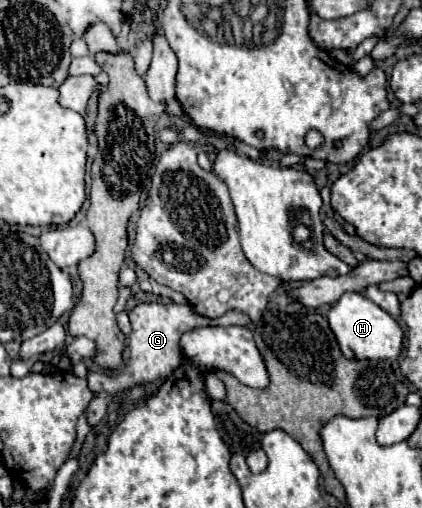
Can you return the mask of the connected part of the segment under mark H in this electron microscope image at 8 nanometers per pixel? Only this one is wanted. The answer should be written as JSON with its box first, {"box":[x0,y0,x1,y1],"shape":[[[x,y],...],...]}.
{"box":[328,293,404,359],"shape":[[[344,293],[328,311],[328,323],[338,339],[340,351],[348,359],[396,359],[400,355],[404,333],[398,321],[362,293]]]}

